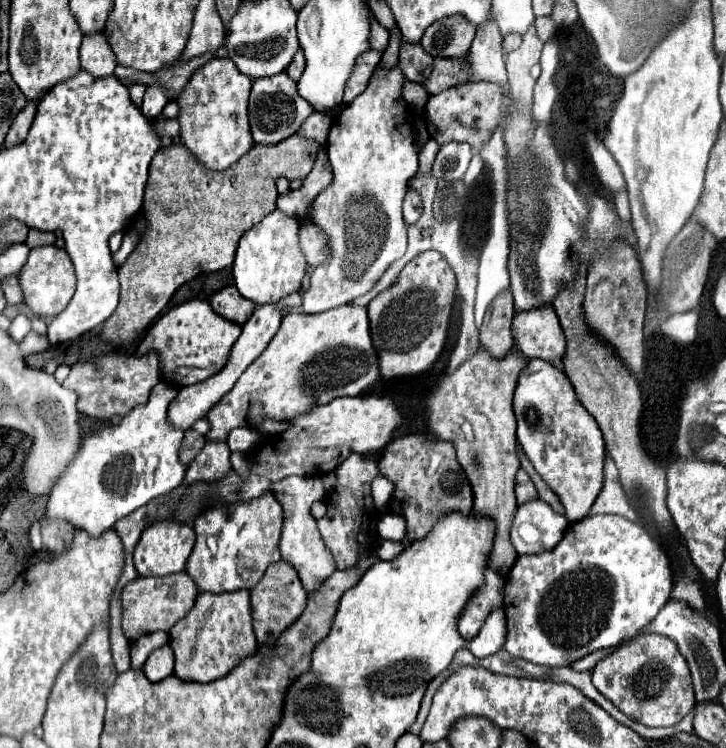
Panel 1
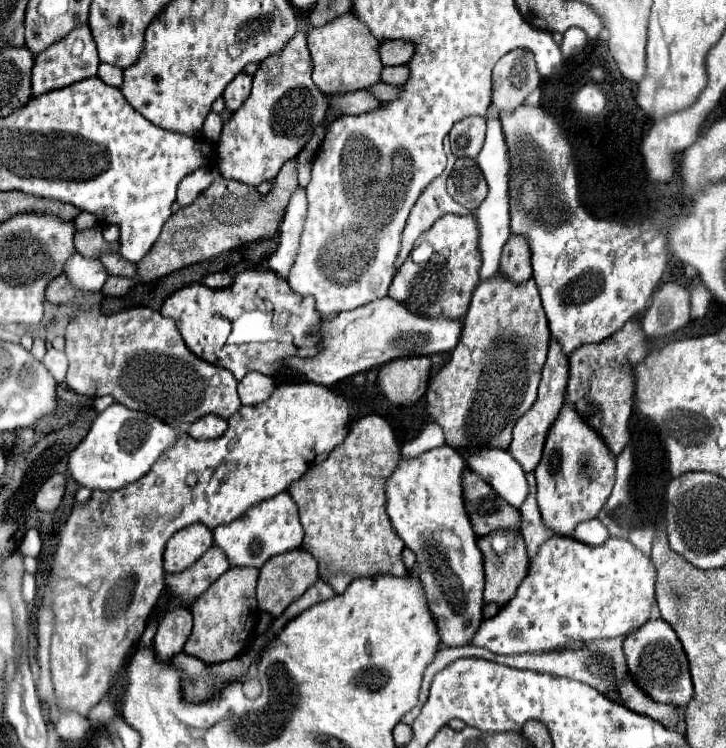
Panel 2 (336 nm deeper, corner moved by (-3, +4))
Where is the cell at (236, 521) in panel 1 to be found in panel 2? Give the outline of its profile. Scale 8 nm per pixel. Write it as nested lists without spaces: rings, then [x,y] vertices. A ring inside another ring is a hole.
[[[287,491],[261,501],[259,505],[249,507],[239,519],[219,525],[213,529],[215,545],[221,547],[233,567],[263,567],[267,559],[287,553],[301,547],[303,541],[303,527],[299,523],[299,513],[295,501],[289,497]]]

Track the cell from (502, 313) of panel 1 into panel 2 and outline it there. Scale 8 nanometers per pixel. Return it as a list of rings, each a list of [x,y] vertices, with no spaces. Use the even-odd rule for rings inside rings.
[[[511,233],[501,255],[501,275],[509,277],[515,283],[527,281],[533,273],[531,269],[531,249],[529,241],[523,235]]]

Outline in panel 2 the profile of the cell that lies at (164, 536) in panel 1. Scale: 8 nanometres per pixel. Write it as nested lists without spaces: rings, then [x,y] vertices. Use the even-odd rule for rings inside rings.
[[[203,523],[177,531],[165,549],[165,571],[177,573],[191,567],[209,547],[213,547],[213,531]]]

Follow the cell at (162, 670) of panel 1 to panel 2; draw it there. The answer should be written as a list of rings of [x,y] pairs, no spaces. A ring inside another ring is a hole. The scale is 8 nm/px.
[[[175,607],[173,611],[165,613],[153,641],[157,655],[161,655],[163,659],[171,659],[177,653],[181,653],[191,633],[191,627],[193,627],[193,619],[187,607]]]

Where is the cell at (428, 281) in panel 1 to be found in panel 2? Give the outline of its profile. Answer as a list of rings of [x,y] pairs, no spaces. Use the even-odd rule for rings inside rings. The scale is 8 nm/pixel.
[[[443,215],[439,217],[437,225],[433,225],[429,231],[423,233],[423,239],[431,241],[433,245],[433,255],[425,265],[417,265],[413,263],[413,259],[409,257],[399,273],[393,279],[393,285],[389,287],[389,297],[401,301],[407,309],[411,309],[413,313],[421,313],[421,315],[429,315],[429,317],[437,317],[437,315],[447,315],[447,317],[457,317],[463,319],[471,301],[471,293],[475,289],[475,285],[479,283],[479,269],[481,269],[481,253],[479,253],[479,227],[477,227],[477,219],[475,215]]]

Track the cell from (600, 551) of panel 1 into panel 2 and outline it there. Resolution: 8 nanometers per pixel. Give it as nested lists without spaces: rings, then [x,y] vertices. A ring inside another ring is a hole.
[[[551,537],[549,541],[545,541],[537,553],[537,557],[533,559],[533,563],[529,565],[529,575],[525,577],[525,581],[519,585],[517,595],[497,611],[495,617],[491,619],[483,619],[477,633],[471,639],[471,645],[479,645],[485,649],[491,649],[493,653],[503,653],[503,655],[511,655],[511,653],[545,653],[545,651],[557,651],[557,649],[565,649],[567,645],[571,645],[571,641],[575,643],[591,643],[597,639],[605,639],[605,637],[617,637],[617,635],[627,635],[633,629],[639,629],[651,613],[651,605],[655,601],[655,581],[657,581],[657,571],[655,565],[651,563],[649,557],[645,557],[635,545],[631,545],[627,539],[619,539],[619,537],[611,537],[609,541],[605,541],[605,545],[599,547],[591,547],[585,545],[581,541],[575,541],[571,537]]]

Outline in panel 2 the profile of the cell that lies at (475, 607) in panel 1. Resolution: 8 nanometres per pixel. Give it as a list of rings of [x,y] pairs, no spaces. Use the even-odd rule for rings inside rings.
[[[441,445],[413,459],[401,459],[385,481],[387,515],[393,531],[417,557],[415,575],[423,585],[441,643],[447,647],[467,645],[483,619],[483,555],[465,511],[463,471],[465,459],[451,445]]]

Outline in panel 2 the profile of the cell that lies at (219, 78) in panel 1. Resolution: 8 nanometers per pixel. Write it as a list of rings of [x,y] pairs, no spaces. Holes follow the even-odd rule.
[[[239,73],[227,87],[225,87],[225,93],[223,93],[223,97],[225,97],[225,103],[227,103],[227,109],[231,111],[231,113],[235,113],[241,105],[243,105],[243,101],[245,101],[245,97],[251,93],[252,88],[252,75],[247,75],[247,73]]]

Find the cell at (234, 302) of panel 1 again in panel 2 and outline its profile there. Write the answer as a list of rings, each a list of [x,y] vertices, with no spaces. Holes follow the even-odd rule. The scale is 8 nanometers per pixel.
[[[221,271],[221,273],[211,273],[211,275],[207,275],[207,277],[203,279],[203,283],[205,283],[207,287],[211,287],[211,289],[229,287],[231,281],[233,281],[233,277],[231,277],[229,273],[225,273],[225,271]]]

